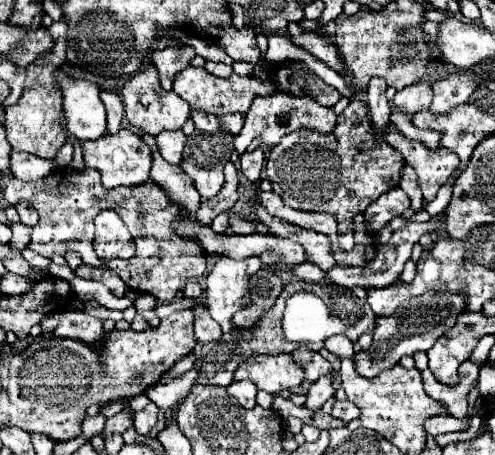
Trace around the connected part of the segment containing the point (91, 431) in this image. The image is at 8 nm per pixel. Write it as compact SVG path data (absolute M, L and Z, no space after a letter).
M102 414L86 416L84 422L82 422L82 434L84 434L86 438L92 438L92 436L96 436L96 434L102 434L104 422L106 422L106 418L104 418Z

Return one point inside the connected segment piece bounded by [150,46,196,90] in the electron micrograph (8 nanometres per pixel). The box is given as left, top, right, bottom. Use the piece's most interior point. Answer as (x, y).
(169, 61)

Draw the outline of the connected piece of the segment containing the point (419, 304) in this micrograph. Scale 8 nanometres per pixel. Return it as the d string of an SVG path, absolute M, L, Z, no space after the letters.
M424 292L424 296L406 300L404 304L400 304L400 310L396 310L396 314L376 320L378 324L374 328L374 346L368 352L356 354L356 370L366 378L374 378L382 370L396 366L402 356L410 356L418 350L426 352L454 326L456 316L464 312L464 309L465 298L461 294Z

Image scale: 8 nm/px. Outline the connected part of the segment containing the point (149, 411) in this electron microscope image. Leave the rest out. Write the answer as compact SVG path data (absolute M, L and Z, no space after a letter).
M150 402L144 410L136 412L136 432L138 434L148 434L154 426L156 426L156 420L158 420L158 406L154 402Z

